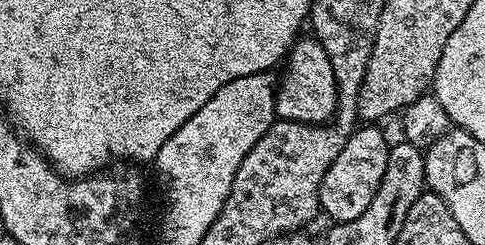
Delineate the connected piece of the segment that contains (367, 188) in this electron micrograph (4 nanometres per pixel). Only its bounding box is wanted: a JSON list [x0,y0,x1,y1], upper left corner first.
[318,124,391,223]

